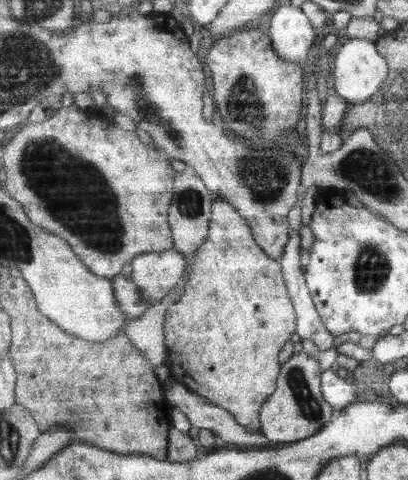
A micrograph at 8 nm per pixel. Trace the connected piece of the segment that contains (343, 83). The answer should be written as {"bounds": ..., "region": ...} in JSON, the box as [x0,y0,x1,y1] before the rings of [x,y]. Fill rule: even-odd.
{"bounds":[334,37,390,105],"region":[[[346,37],[338,44],[337,58],[335,61],[334,85],[348,103],[360,105],[370,101],[372,95],[380,93],[380,87],[390,77],[388,56],[383,56],[378,51],[377,43],[367,39],[351,39]]]}

